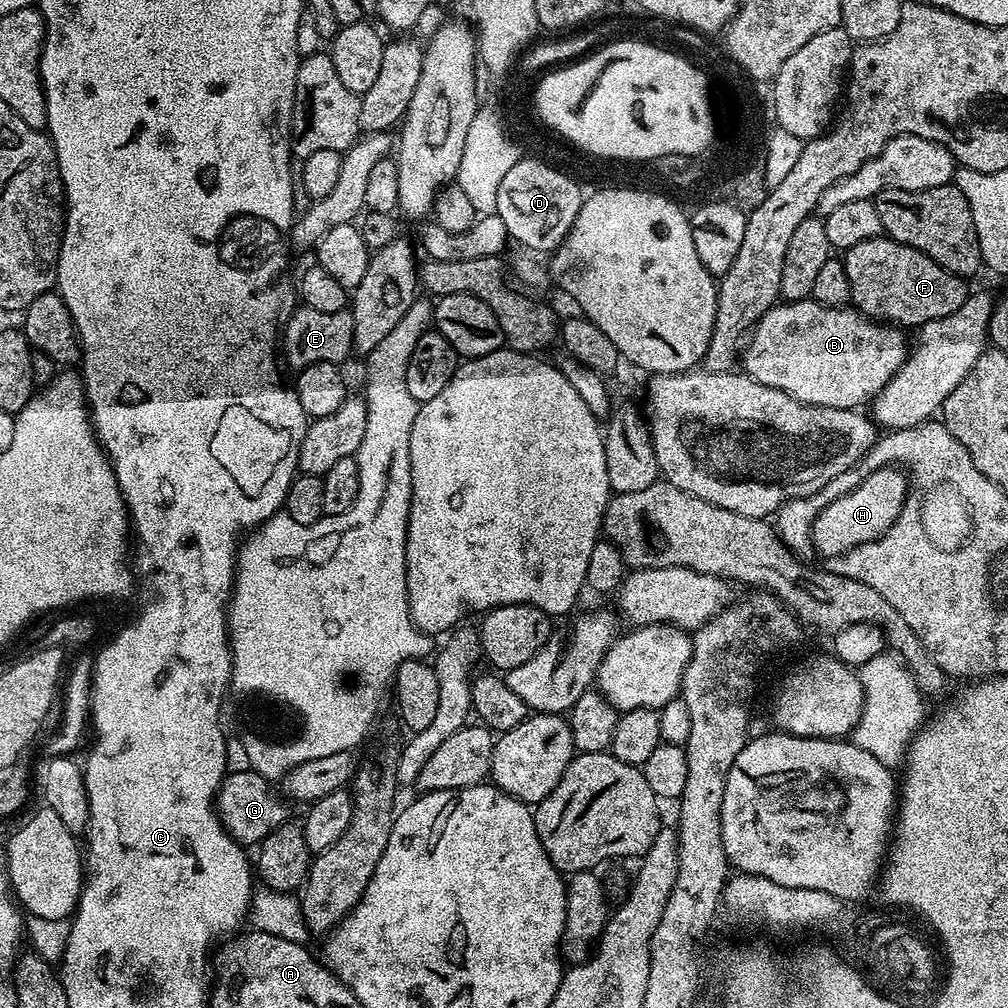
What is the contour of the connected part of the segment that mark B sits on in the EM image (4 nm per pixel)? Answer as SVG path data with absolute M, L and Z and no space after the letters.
M811 298L780 302L762 314L747 337L742 348L742 372L751 380L762 382L762 386L782 390L803 404L859 409L875 400L886 382L890 382L890 378L894 378L894 374L904 365L910 348L906 340L904 344L904 336L900 332L903 331L899 327L863 316L852 306L827 308Z

